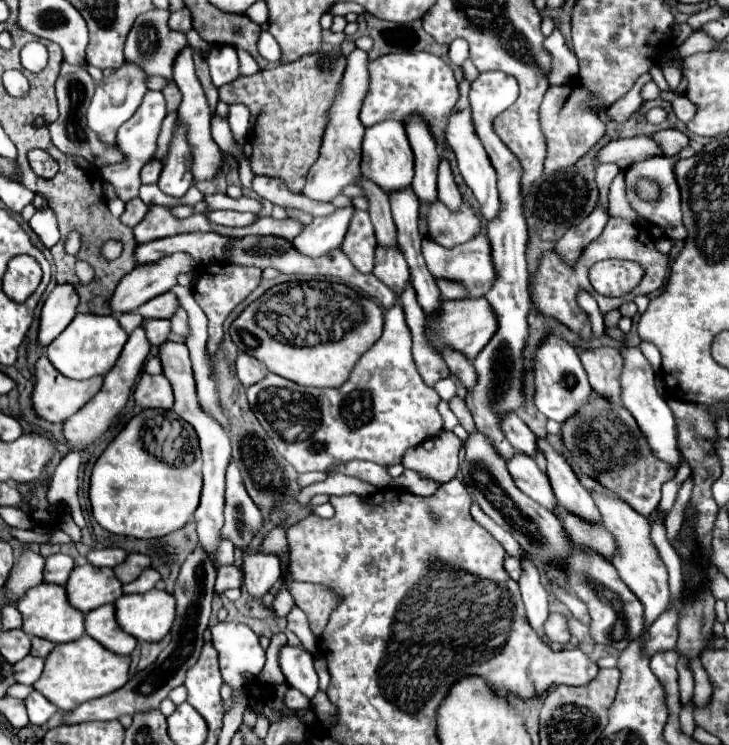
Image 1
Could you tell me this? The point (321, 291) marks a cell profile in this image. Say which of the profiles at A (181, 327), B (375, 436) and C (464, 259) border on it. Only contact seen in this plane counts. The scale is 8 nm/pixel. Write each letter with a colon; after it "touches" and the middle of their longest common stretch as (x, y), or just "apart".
A: apart
B: touches (349, 374)
C: apart

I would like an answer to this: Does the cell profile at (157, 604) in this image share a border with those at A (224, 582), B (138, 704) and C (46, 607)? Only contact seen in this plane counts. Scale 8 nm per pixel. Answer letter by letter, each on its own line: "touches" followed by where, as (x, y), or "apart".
A: apart
B: touches (176, 610)
C: apart

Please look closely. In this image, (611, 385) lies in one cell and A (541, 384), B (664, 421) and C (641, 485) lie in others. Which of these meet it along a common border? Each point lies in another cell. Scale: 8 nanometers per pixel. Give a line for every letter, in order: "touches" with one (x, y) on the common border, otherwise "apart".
A: touches (584, 368)
B: touches (620, 374)
C: touches (606, 396)

